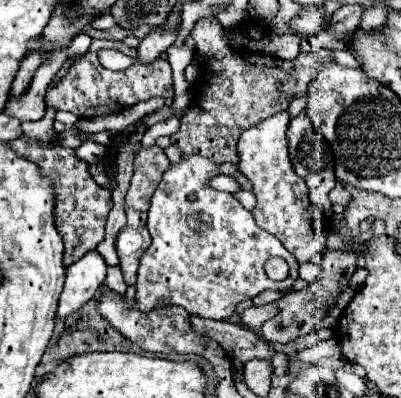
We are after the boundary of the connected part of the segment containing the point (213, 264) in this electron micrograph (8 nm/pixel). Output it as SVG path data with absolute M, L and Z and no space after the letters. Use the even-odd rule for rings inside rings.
M202 156L182 158L178 164L170 166L160 186L156 188L148 212L148 230L152 236L152 244L140 260L136 282L136 306L140 312L148 314L160 306L182 306L194 316L224 320L234 314L238 302L254 298L264 290L288 290L298 278L300 264L292 254L284 252L280 240L260 230L254 224L252 214L232 194L208 188L208 182L212 176L216 176L216 170L218 166L208 158ZM270 256L280 256L288 262L290 274L286 280L274 282L266 276L264 264Z

